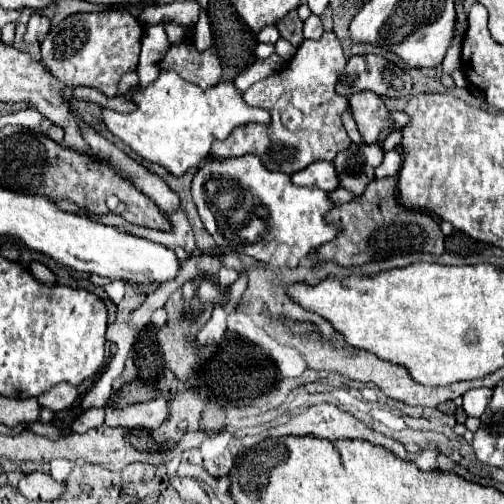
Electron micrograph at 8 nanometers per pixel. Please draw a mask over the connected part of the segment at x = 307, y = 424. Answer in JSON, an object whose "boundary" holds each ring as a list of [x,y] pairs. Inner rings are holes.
{"boundary":[[[318,403],[318,405],[308,407],[308,409],[302,411],[300,415],[292,417],[286,425],[280,425],[280,427],[272,429],[270,435],[316,435],[316,437],[322,437],[322,439],[328,439],[328,441],[336,441],[336,439],[366,439],[366,441],[370,441],[370,443],[374,443],[374,445],[386,447],[388,451],[392,451],[392,453],[394,453],[396,457],[400,457],[400,459],[414,461],[414,459],[418,457],[418,453],[408,453],[400,441],[390,439],[390,437],[386,437],[386,435],[370,429],[370,427],[364,425],[360,419],[352,417],[350,413],[346,413],[346,411],[342,411],[340,407],[330,405],[330,403]]]}

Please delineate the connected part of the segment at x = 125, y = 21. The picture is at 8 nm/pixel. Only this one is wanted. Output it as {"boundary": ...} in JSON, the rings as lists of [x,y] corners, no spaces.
{"boundary":[[[128,11],[76,13],[54,25],[40,43],[44,67],[68,87],[94,87],[114,97],[122,75],[136,69],[144,27]]]}

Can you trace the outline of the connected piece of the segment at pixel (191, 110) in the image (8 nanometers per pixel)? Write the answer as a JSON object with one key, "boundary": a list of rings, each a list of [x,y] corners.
{"boundary":[[[172,71],[162,73],[152,85],[148,87],[140,87],[138,93],[132,97],[134,103],[138,103],[138,109],[130,115],[120,115],[112,109],[104,109],[104,123],[106,127],[124,143],[130,145],[130,149],[140,155],[146,161],[158,163],[162,167],[166,167],[172,175],[180,177],[186,169],[190,167],[200,167],[208,157],[210,157],[210,149],[216,141],[224,141],[236,127],[240,125],[248,125],[248,123],[262,123],[266,125],[270,121],[270,115],[264,109],[252,107],[244,101],[242,91],[236,89],[236,85],[232,85],[232,81],[220,81],[218,85],[208,87],[206,91],[200,91],[198,85],[184,81],[182,77],[178,77]]]}

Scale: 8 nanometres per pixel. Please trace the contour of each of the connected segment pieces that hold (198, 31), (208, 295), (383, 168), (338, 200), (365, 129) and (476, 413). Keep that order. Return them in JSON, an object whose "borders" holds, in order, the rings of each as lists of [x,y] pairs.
{"borders":[[[[204,9],[200,11],[200,17],[198,17],[198,23],[196,23],[196,29],[194,29],[194,41],[196,41],[196,47],[200,51],[204,51],[204,49],[208,49],[212,45],[210,23],[208,23],[208,15],[206,15]]],[[[200,273],[198,277],[192,279],[196,287],[196,299],[200,303],[210,303],[210,305],[226,305],[230,287],[222,287],[210,273]]],[[[398,149],[386,151],[384,153],[384,161],[376,169],[376,177],[396,177],[398,171],[400,171],[400,167],[402,167],[402,157],[400,157]]],[[[338,187],[338,189],[334,189],[332,193],[328,193],[328,199],[330,199],[330,201],[332,201],[332,205],[336,207],[336,205],[342,205],[342,203],[352,201],[352,199],[354,199],[354,195],[352,195],[350,191],[346,191],[346,189]]],[[[360,91],[350,97],[352,117],[358,123],[358,131],[362,133],[366,143],[378,143],[380,133],[384,129],[392,129],[394,123],[390,121],[390,111],[386,109],[384,101],[372,91]]],[[[486,387],[472,389],[472,391],[468,391],[468,393],[462,395],[462,399],[464,399],[464,405],[462,407],[464,407],[464,411],[470,417],[480,417],[484,413],[490,397],[492,397],[492,389],[486,389]]]]}

